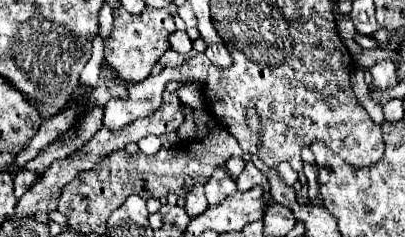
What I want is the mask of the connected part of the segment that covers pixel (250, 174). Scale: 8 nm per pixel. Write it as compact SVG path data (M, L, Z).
M247 162L247 164L245 164L245 170L237 176L237 188L253 188L253 186L257 186L257 184L263 186L265 190L265 200L268 202L270 199L269 182L265 180L265 176L263 176L251 162Z

